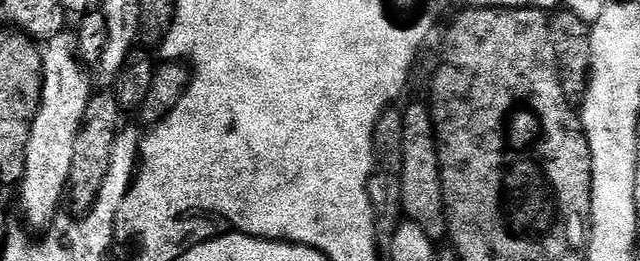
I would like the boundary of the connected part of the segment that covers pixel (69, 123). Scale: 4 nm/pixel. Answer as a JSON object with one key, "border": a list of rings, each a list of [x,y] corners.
{"border":[[[73,34],[57,35],[45,44],[42,53],[42,104],[38,106],[28,137],[26,168],[20,184],[22,211],[34,227],[49,228],[59,218],[58,206],[64,203],[70,186],[76,137],[82,128],[92,94],[85,69]]]}

